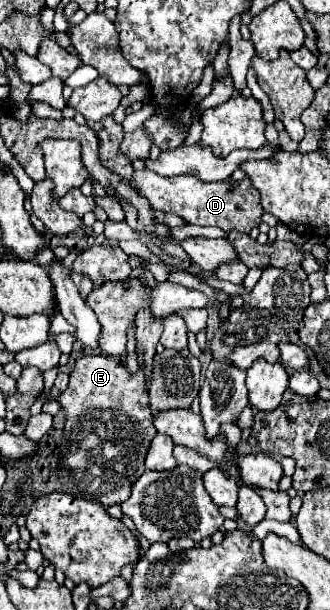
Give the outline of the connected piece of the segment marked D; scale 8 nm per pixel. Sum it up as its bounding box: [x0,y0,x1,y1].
[133,170,263,232]

